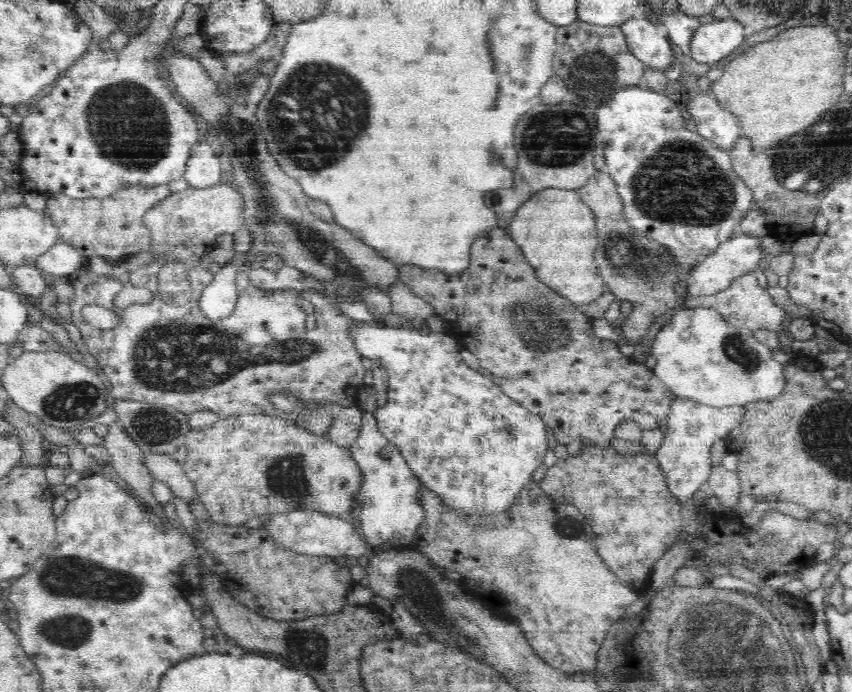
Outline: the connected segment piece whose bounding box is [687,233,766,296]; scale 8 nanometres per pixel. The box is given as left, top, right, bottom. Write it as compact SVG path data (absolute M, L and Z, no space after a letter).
M744 233L730 237L717 246L710 256L706 256L707 258L702 263L692 268L687 279L688 294L713 295L727 289L738 276L760 269L760 261L765 254L760 237L752 237Z

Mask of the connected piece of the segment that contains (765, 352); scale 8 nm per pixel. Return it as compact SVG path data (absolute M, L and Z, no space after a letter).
M676 306L670 322L659 330L649 346L653 373L678 397L695 400L706 406L745 406L756 400L774 400L786 386L784 365L774 360L770 348L758 342L751 332L740 331L728 324L713 308L680 309Z

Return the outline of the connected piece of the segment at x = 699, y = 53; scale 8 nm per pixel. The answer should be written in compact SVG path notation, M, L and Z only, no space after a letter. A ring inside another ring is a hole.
M731 17L700 25L686 52L700 64L714 64L745 42L744 27Z

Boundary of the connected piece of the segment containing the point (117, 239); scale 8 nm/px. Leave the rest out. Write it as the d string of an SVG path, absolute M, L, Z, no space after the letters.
M167 184L153 187L130 185L106 198L75 199L53 193L47 195L44 215L58 227L61 240L81 251L85 259L103 256L112 261L149 250L152 238L143 225L144 213L171 194Z

